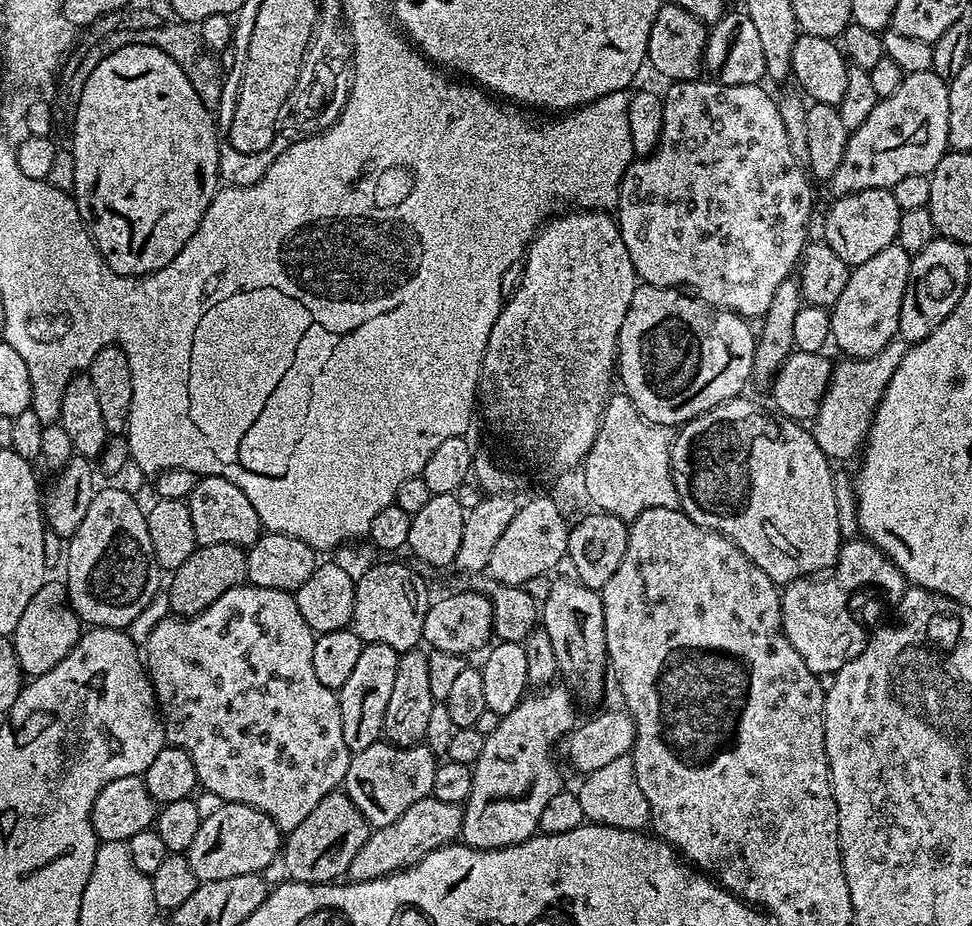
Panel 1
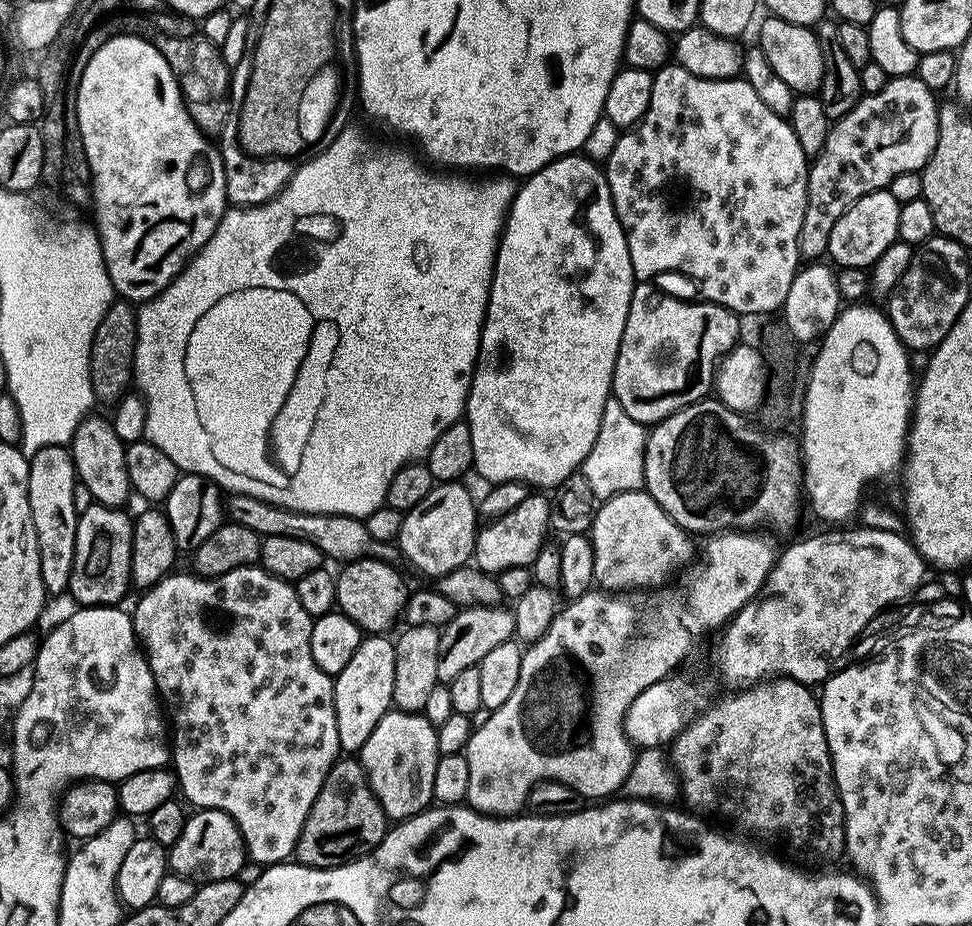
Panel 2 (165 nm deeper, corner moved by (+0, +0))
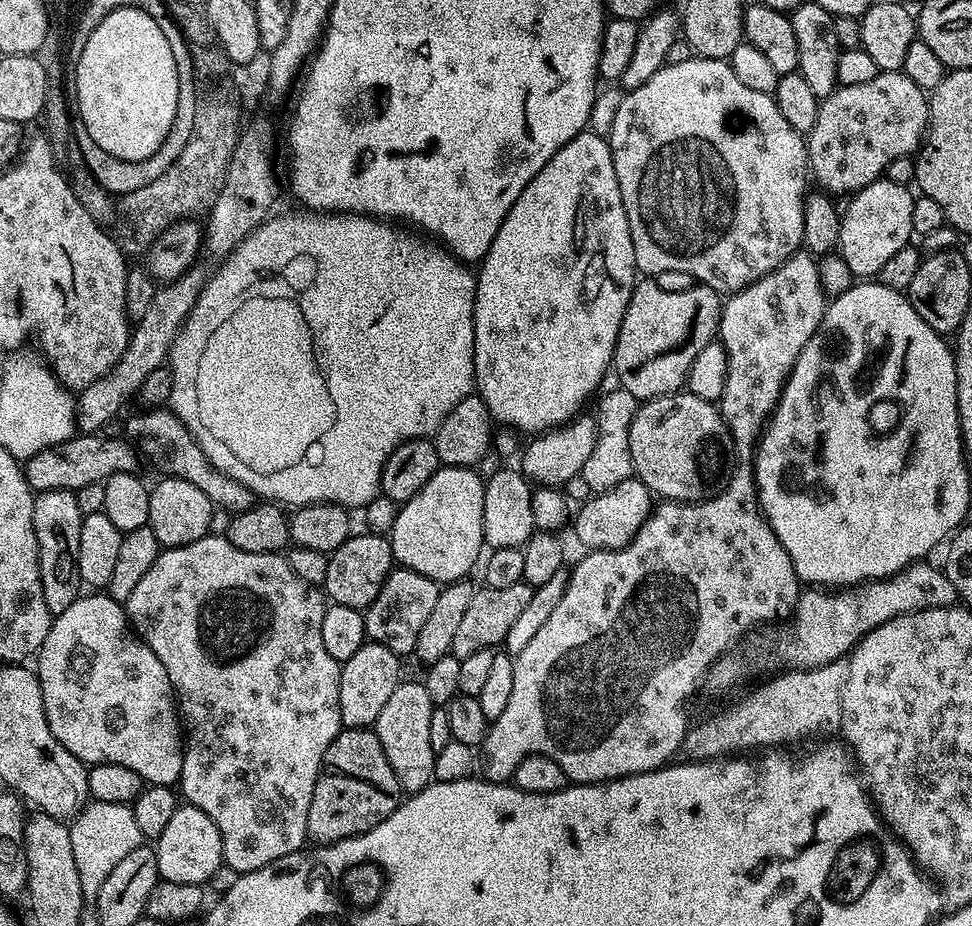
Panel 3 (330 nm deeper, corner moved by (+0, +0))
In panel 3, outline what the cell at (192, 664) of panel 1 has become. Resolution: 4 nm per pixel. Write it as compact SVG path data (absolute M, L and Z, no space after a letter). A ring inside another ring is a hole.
M209 534L186 546L163 549L154 566L146 570L142 582L138 582L134 594L130 594L126 602L129 625L144 644L150 646L154 654L158 654L158 662L162 662L166 674L170 674L184 735L184 761L178 781L179 791L182 796L184 791L183 799L187 803L205 812L210 822L218 826L218 834L222 834L224 864L241 874L258 870L291 852L301 851L308 840L310 798L314 798L314 786L320 777L326 750L342 731L338 706L341 661L330 658L322 642L322 614L325 607L325 593L317 585L302 582L302 578L290 570L283 555L275 552L250 554L246 550L238 550L238 546L231 544L224 534Z

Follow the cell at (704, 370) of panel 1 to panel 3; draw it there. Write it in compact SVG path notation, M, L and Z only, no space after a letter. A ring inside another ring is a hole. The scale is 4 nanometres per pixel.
M644 278L632 290L632 297L626 306L626 314L622 318L622 326L618 330L618 342L612 355L612 368L614 369L614 376L616 372L617 378L620 379L617 380L619 387L630 390L630 394L634 394L634 398L638 402L652 400L655 396L669 396L672 392L681 391L687 385L690 366L694 366L694 358L698 358L702 346L706 346L712 340L717 339L718 329L720 327L720 309L722 307L721 297L713 288L708 288L705 284L696 282L691 286L693 288L663 288L660 282L657 282L655 279Z

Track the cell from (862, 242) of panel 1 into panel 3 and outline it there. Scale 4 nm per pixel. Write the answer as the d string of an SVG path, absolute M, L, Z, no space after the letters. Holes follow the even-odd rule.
M881 178L867 184L861 192L855 193L848 205L843 206L840 217L840 241L838 255L844 260L846 266L856 278L879 277L882 266L886 265L894 254L910 244L914 233L912 230L912 215L914 214L914 196L908 193L909 189L898 182L890 182L887 178Z

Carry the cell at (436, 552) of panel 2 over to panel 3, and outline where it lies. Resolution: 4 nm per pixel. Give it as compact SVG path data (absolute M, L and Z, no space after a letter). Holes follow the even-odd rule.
M442 466L437 472L435 472L435 474L433 474L430 478L430 482L426 482L426 486L422 486L422 490L418 490L418 494L414 494L414 498L410 498L400 504L400 513L398 514L398 518L394 522L394 526L390 533L390 539L392 542L392 558L399 567L414 570L418 574L422 574L426 578L430 578L438 586L447 586L463 581L465 577L467 577L464 575L466 575L476 563L476 567L481 563L482 553L486 548L484 543L484 527L482 526L482 502L484 501L485 481L482 479L482 476L480 480L478 473L479 471L470 468L450 468Z

